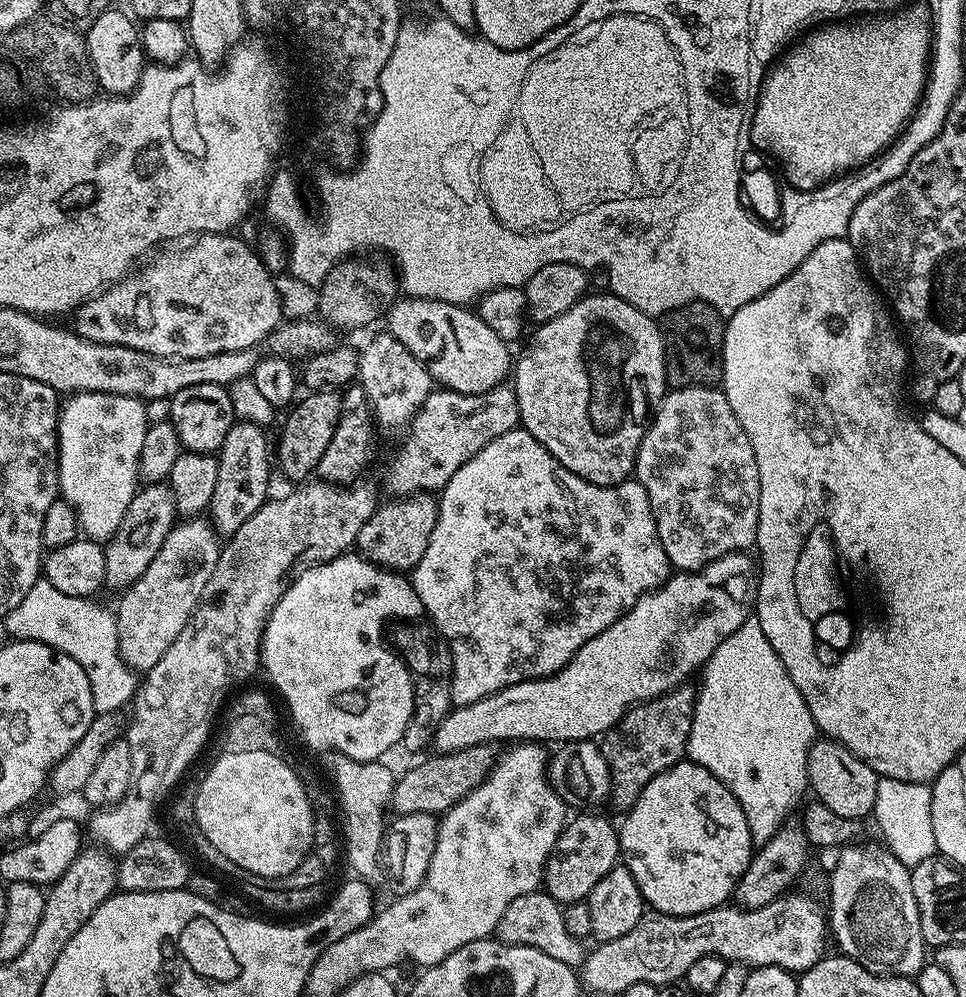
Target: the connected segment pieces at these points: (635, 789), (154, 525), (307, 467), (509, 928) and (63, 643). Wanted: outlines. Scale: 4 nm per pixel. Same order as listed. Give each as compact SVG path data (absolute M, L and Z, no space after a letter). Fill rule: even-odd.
M688 687L675 688L665 696L636 705L604 733L602 747L612 775L610 800L621 810L631 808L645 786L660 772L685 759L697 694L695 687Z
M145 483L137 491L136 496L128 504L126 514L112 535L112 539L104 544L106 558L105 585L110 589L123 590L133 584L142 574L146 574L146 566L154 562L154 554L162 550L166 534L174 527L176 516L176 497L167 483Z
M339 391L308 392L303 398L297 399L291 405L288 417L280 428L280 441L275 441L274 456L283 474L296 481L302 482L311 477L322 454L326 454L326 446L330 446L330 438L334 438L336 425L340 423L342 407L340 408ZM292 412L292 413L291 413Z
M537 890L522 894L522 898L514 898L514 902L510 902L506 914L498 922L494 936L504 944L521 944L534 950L542 950L542 954L558 958L558 962L570 966L573 970L579 969L584 963L585 941L566 930L564 908L547 890Z
M43 578L36 581L34 586L30 586L30 594L14 606L2 617L2 624L13 640L29 640L30 642L42 642L62 654L70 654L82 670L86 670L86 678L90 678L90 694L94 698L94 706L97 713L114 712L119 713L120 708L127 709L132 703L133 696L136 695L138 687L137 673L132 667L124 662L122 654L118 650L118 626L116 617L111 611L107 612L100 604L95 604L95 599L86 596L71 596L62 594L62 590L50 586L50 582Z

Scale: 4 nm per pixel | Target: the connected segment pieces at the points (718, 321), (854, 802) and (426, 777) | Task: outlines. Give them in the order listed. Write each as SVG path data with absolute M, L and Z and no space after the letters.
M696 300L692 304L683 304L669 313L670 330L673 338L667 337L664 344L664 366L666 380L672 388L706 388L716 386L724 378L724 329L725 317L714 306Z
M817 738L808 751L808 783L811 791L816 791L815 799L825 804L841 818L863 821L864 816L878 808L881 777L866 762L862 762L846 746L836 740Z
M491 744L470 746L457 752L432 754L429 760L413 766L409 772L400 772L390 801L390 808L396 816L406 814L430 814L436 816L449 812L466 794L483 784L492 772L492 765L498 759L497 749Z

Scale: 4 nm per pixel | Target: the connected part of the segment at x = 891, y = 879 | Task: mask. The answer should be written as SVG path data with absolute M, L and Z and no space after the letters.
M853 842L839 849L832 877L828 880L826 915L830 921L830 936L843 955L866 966L875 976L915 977L926 963L926 945L922 938L922 926L918 914L918 898L914 898L914 886L909 865L903 864L887 847Z

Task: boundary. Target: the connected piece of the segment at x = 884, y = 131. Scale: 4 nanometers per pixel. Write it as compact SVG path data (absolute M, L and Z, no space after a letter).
M920 4L859 22L829 22L811 29L783 53L779 62L771 65L764 85L761 88L759 85L750 113L750 119L756 124L756 144L764 144L764 148L772 148L776 156L784 156L792 180L796 180L796 184L809 184L813 190L863 168L875 160L912 119L924 95L931 51L932 18L929 9Z

